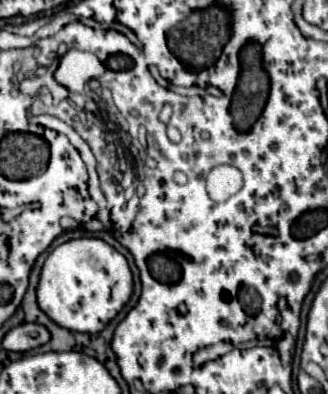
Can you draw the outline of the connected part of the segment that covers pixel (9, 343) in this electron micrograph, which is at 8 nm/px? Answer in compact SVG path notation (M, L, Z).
M19 324L5 334L1 346L5 350L11 350L11 352L27 352L31 348L45 344L47 340L49 340L49 332L45 326L41 326L41 324Z

